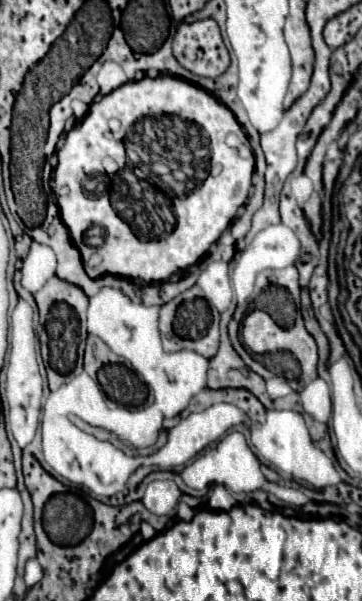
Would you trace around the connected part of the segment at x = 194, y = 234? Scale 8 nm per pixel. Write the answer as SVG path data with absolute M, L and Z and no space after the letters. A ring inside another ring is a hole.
M157 76L157 78L143 78L143 80L137 80L137 82L127 82L127 84L119 86L117 90L113 90L111 94L101 96L99 100L95 100L95 102L89 106L89 112L85 114L85 118L79 120L79 122L73 126L73 130L67 132L65 142L63 142L63 146L61 146L59 152L57 152L59 164L57 164L57 168L55 168L55 190L53 190L53 192L55 192L55 198L57 198L59 212L61 212L61 220L63 220L63 224L67 226L75 248L81 252L85 272L87 272L91 278L99 278L99 276L111 274L111 276L141 280L141 282L149 284L149 282L163 282L163 280L169 280L173 274L181 272L181 270L185 270L185 268L189 268L189 266L193 266L193 264L211 248L211 244L215 244L215 242L219 240L219 236L223 234L223 230L225 230L225 228L229 226L229 222L237 216L237 210L245 204L247 194L249 194L249 188L251 188L253 164L255 164L255 162L253 162L253 158L241 158L239 152L237 152L235 148L229 148L229 146L225 144L225 138L227 138L227 134L231 134L231 132L239 134L239 132L241 132L241 126L239 126L239 122L235 120L233 112L231 112L225 104L221 104L221 102L219 102L215 96L211 96L209 92L205 92L205 90L201 90L201 88L197 88L197 86L193 86L191 82L185 82L185 80L173 78L173 76ZM105 158L111 158L119 168L125 166L123 170L117 170L113 162L109 162L109 166L105 166L107 172L111 172L113 190L109 190L109 176L107 176L107 172L103 170L103 160L105 160ZM141 158L145 158L145 160L149 160L149 162L147 162L145 166L141 166ZM155 164L161 164L161 166L165 166L165 168L169 170L167 178L159 172L159 168L155 168ZM135 172L143 172L145 178L143 178L143 176L137 178ZM159 190L165 190L165 198L169 198L169 202L171 202L173 220L169 222L169 220L167 220L167 212L165 212L165 234L161 234L161 238L147 240L147 238L151 238L151 232L153 232L153 228L149 228L149 224L153 224L153 218L151 218L151 210L149 210L149 208L161 210Z

